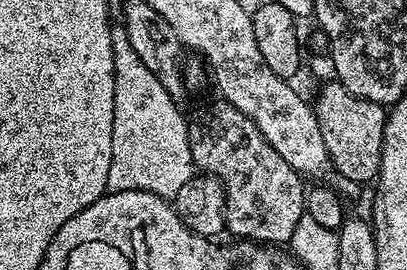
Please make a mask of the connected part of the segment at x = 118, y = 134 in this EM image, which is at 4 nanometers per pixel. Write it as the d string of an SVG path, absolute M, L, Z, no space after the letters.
M115 24L110 34L114 69L113 133L112 166L106 190L109 193L148 190L150 194L172 201L196 173L189 120L182 115L181 106L168 95L156 75L144 66L128 40L125 26Z

